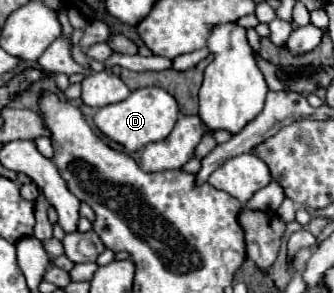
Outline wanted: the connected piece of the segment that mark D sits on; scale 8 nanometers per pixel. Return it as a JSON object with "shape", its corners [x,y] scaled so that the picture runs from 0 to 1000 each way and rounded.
{"shape":[[[434,297],[398,311],[374,345],[302,365],[278,399],[278,420],[308,461],[362,488],[380,515],[416,515],[440,488],[488,481],[512,454],[530,406],[536,406],[536,372],[518,324],[506,324],[482,297]]]}

